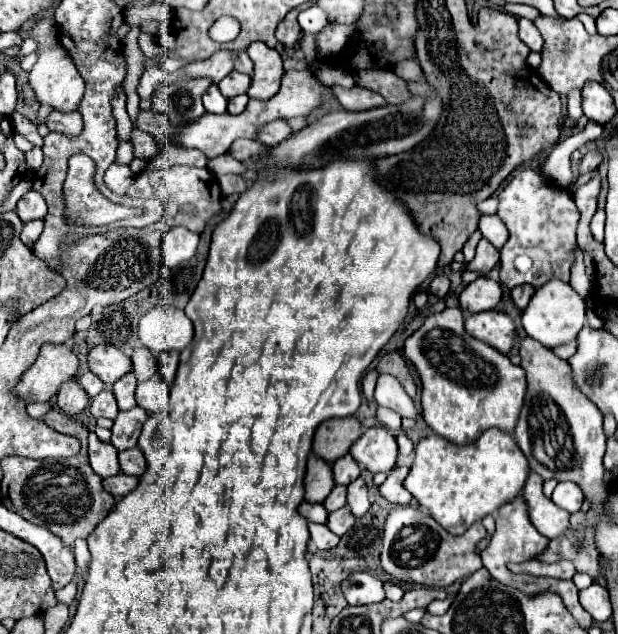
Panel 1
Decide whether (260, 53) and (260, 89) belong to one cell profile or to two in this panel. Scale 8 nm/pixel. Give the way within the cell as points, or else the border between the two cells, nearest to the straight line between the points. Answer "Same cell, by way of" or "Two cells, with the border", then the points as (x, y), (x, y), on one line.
Same cell, by way of (259, 88)

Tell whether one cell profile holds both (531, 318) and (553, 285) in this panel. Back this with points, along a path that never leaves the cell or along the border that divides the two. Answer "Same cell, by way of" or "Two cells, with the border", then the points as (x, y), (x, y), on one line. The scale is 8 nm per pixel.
Same cell, by way of (546, 293)

